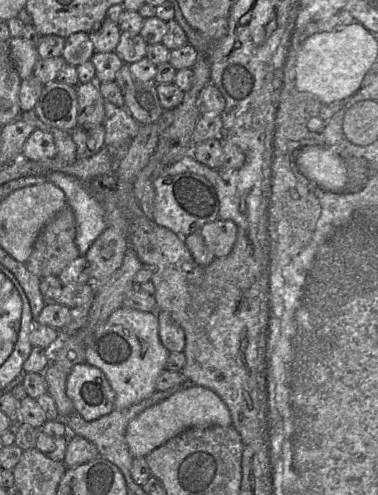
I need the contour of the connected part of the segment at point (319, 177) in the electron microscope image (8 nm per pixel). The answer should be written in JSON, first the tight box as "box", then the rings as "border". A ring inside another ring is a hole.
{"box":[295,145,348,192],"border":[[[319,145],[301,148],[295,158],[298,170],[314,185],[330,192],[345,192],[348,187],[346,163],[334,151]]]}

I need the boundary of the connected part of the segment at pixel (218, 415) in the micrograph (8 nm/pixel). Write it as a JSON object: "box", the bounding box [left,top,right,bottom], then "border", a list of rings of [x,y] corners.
{"box":[126,386,232,458],"border":[[[191,386],[145,409],[127,425],[126,442],[133,458],[145,458],[150,452],[190,427],[228,427],[232,417],[227,405],[211,389]]]}

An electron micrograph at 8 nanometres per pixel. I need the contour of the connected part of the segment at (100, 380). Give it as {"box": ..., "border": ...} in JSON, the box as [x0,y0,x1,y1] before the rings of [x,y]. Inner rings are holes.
{"box":[66,363,115,421],"border":[[[87,363],[76,364],[70,370],[66,379],[66,394],[73,403],[74,412],[86,421],[97,420],[114,409],[115,392],[108,379],[99,368]]]}

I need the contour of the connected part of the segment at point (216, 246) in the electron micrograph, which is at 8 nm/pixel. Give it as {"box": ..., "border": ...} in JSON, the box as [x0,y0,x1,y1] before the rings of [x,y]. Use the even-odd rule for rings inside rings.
{"box":[200,220,237,258],"border":[[[231,220],[215,221],[204,224],[200,229],[200,234],[215,258],[226,256],[230,253],[236,241],[237,227]]]}

